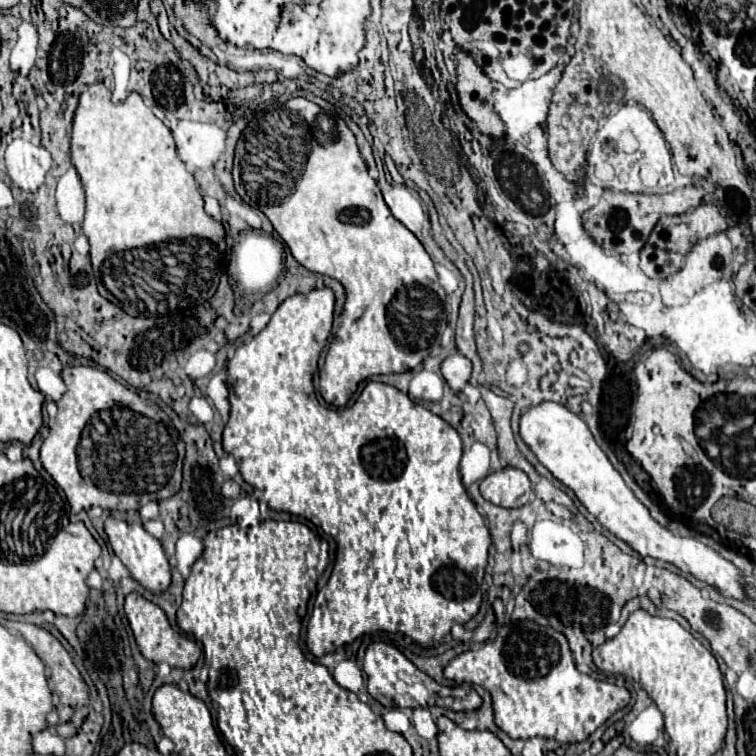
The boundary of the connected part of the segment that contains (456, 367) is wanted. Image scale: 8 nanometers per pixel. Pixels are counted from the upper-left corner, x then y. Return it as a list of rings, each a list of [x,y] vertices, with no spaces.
[[[451,354],[441,364],[441,374],[447,380],[449,388],[457,394],[463,390],[463,386],[469,382],[471,376],[471,360],[467,360],[463,354]]]

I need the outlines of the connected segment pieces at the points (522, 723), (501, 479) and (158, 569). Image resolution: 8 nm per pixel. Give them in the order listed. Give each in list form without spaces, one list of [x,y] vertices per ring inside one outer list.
[[[533,620],[505,624],[497,636],[479,650],[467,650],[445,666],[445,678],[473,682],[491,692],[495,722],[511,738],[553,738],[557,742],[583,742],[609,716],[629,704],[627,688],[595,680],[575,668],[567,638]]]
[[[503,468],[481,482],[481,494],[495,506],[521,508],[531,498],[531,482],[523,470]]]
[[[109,516],[105,520],[105,532],[109,536],[109,542],[111,542],[111,548],[115,552],[115,556],[119,556],[119,560],[127,566],[127,570],[131,572],[131,576],[143,584],[147,590],[159,594],[159,592],[165,592],[171,584],[171,568],[169,568],[169,562],[167,562],[167,556],[163,552],[163,546],[161,542],[151,536],[139,522],[125,522],[125,520],[117,520],[113,516]]]

